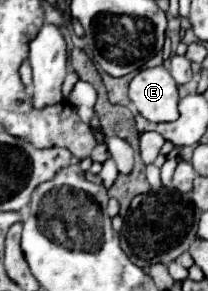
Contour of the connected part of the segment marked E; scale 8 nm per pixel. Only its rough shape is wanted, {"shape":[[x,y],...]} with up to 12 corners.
{"shape":[[162,65],[130,81],[136,113],[152,123],[178,119],[178,87]]}

